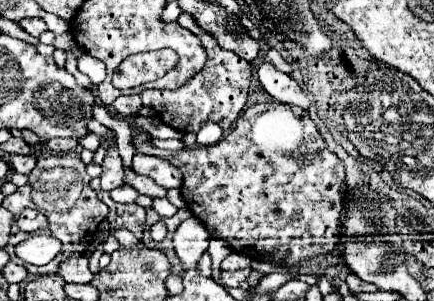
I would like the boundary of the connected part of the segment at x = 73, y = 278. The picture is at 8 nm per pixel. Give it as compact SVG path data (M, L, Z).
M85 255L69 257L61 261L57 275L63 277L67 283L91 283L93 279L93 273L89 271L89 261Z

